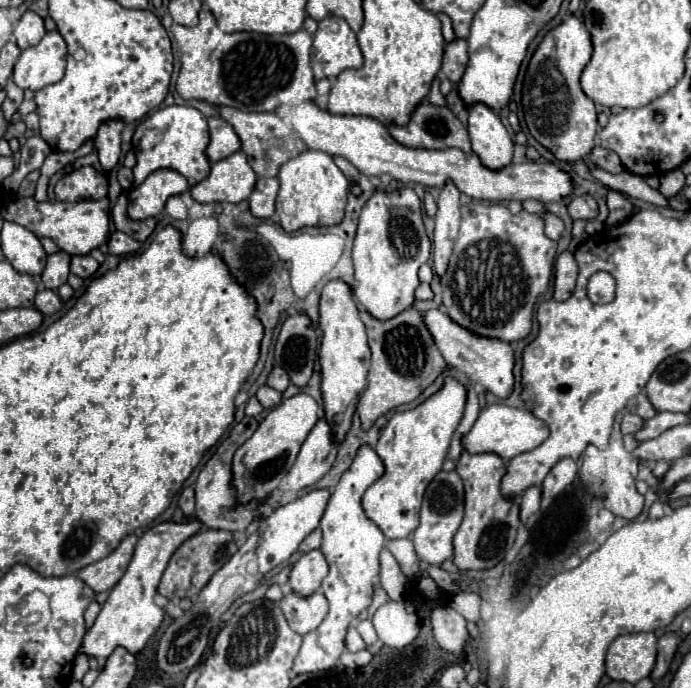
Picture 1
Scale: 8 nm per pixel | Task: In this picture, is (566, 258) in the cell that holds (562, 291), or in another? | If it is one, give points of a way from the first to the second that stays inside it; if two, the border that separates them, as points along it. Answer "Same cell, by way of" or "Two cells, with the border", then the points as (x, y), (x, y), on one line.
Same cell, by way of (562, 279)

